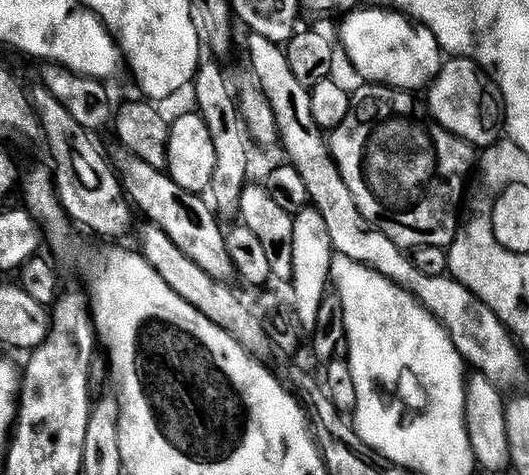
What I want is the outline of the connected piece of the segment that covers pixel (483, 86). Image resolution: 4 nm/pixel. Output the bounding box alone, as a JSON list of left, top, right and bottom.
[430,56,504,146]

